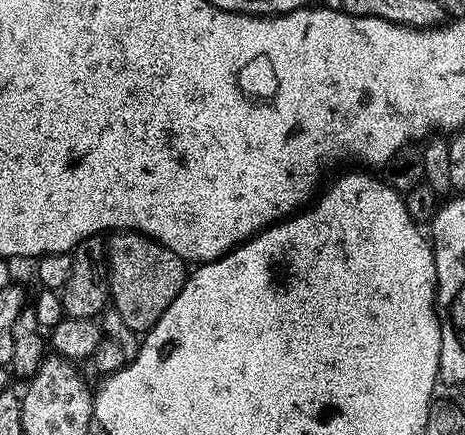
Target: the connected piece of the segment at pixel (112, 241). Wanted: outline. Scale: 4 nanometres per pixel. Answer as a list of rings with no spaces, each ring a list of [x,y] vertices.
[[[132,230],[110,233],[105,242],[105,257],[109,263],[112,309],[123,316],[123,324],[134,332],[150,330],[183,288],[187,277],[185,259],[146,234],[135,234]]]

